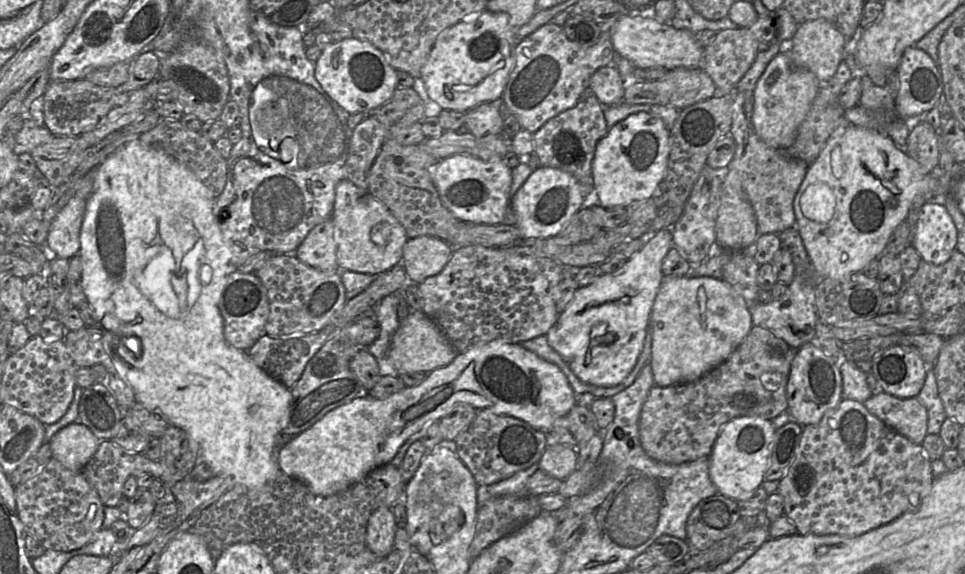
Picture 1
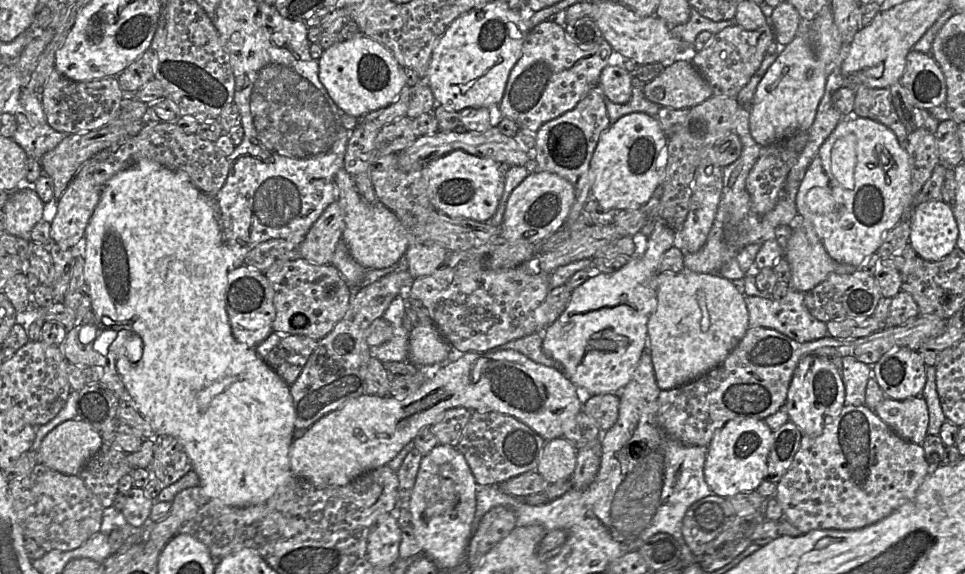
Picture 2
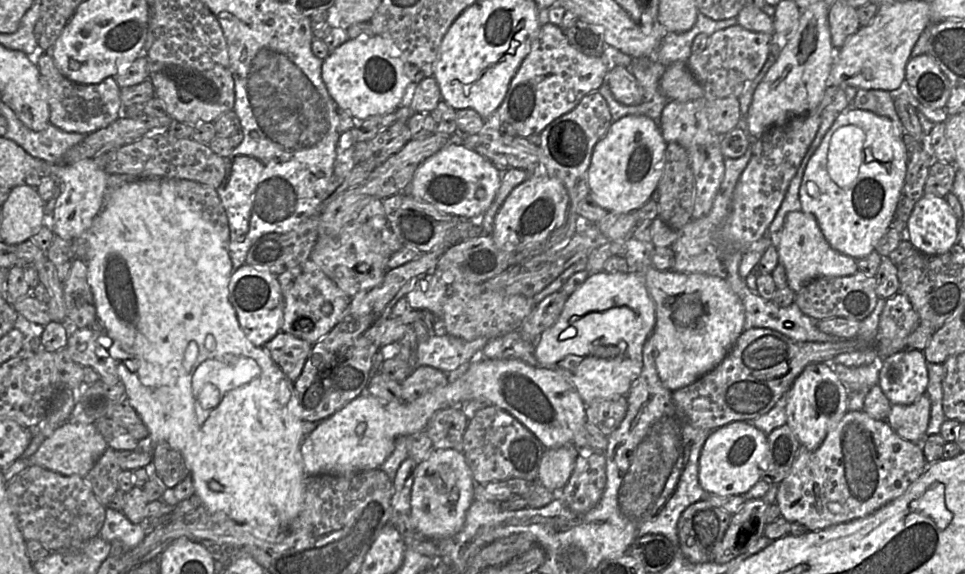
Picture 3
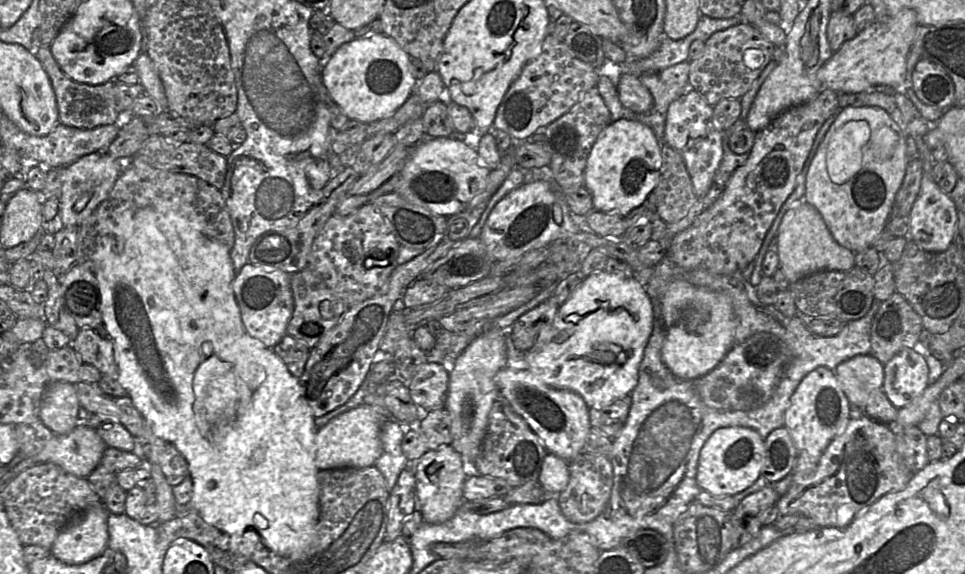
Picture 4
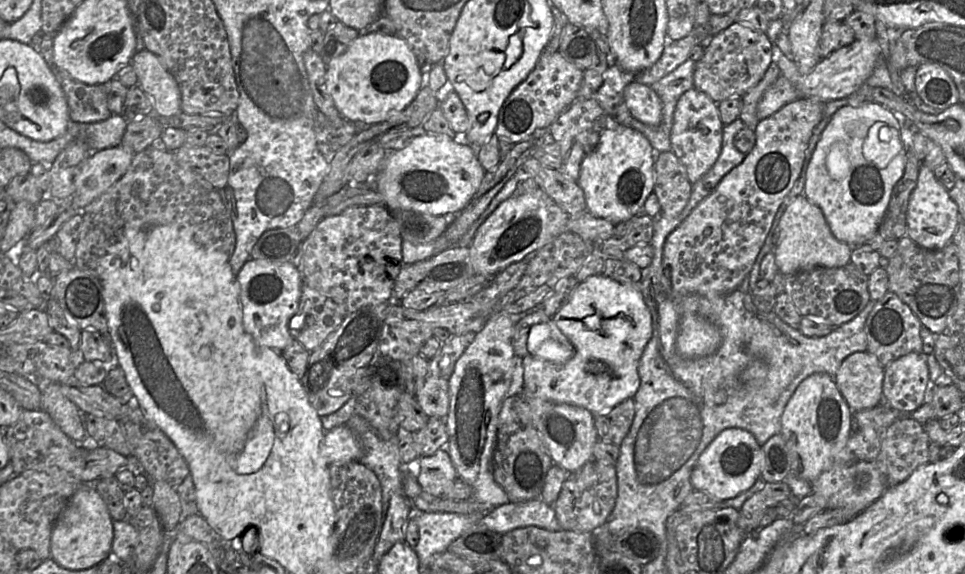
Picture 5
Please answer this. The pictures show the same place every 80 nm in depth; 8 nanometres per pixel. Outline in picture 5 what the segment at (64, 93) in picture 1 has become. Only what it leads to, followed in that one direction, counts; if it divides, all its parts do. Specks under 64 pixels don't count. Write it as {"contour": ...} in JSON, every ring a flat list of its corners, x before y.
{"contour":[[44,33,40,53,52,69,65,93,70,120,75,123,96,123,112,113,107,106,104,84,88,85,72,78,54,63,54,36]]}

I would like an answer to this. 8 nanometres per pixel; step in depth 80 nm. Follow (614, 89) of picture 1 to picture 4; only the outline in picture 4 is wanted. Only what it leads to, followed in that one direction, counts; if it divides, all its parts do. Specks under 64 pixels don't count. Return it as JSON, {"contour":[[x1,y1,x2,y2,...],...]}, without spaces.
{"contour":[[623,74,616,85,621,104,636,113,647,113,653,106,653,96,649,89,631,74]]}

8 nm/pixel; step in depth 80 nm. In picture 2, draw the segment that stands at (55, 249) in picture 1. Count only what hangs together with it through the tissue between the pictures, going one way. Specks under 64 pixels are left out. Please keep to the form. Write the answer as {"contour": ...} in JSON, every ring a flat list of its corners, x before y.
{"contour":[[73,178,57,201,57,212,50,223,53,243,63,250,71,250,84,237,99,203,101,188,90,179]]}

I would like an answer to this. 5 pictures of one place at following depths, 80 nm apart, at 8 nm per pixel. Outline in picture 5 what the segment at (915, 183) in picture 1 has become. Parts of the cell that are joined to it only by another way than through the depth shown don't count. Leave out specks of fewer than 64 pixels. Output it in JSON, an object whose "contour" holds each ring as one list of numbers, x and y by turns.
{"contour":[[875,103,840,108,831,118,818,141,806,172,804,196,818,206,834,237,850,246,872,238,882,223,892,192,906,165,906,146,901,125,893,112]]}

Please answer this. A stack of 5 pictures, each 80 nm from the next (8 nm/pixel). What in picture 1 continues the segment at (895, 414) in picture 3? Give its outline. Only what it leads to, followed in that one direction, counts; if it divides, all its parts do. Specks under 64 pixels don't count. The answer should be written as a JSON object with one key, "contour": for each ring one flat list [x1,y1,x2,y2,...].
{"contour":[[881,391,863,405,887,426,916,444,927,435,927,410,917,397,901,399]]}

